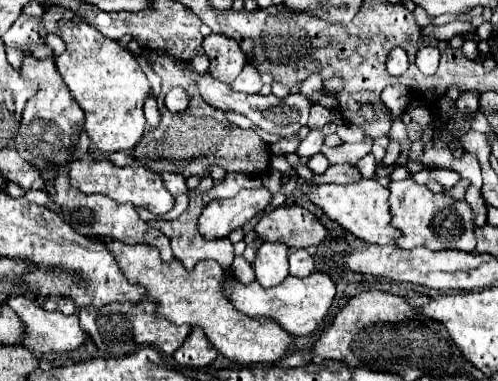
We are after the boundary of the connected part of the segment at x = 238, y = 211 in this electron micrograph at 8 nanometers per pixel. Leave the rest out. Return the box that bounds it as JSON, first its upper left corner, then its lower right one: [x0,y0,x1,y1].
[198,189,272,239]

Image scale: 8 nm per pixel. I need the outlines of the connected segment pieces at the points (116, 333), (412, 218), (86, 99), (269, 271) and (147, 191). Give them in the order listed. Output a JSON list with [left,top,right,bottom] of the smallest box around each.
[[78,299,190,357],[390,177,476,251],[56,21,150,153],[252,241,288,287],[66,151,174,215]]

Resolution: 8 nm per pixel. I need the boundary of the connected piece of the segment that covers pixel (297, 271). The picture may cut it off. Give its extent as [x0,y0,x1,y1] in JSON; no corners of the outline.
[290,249,314,277]

